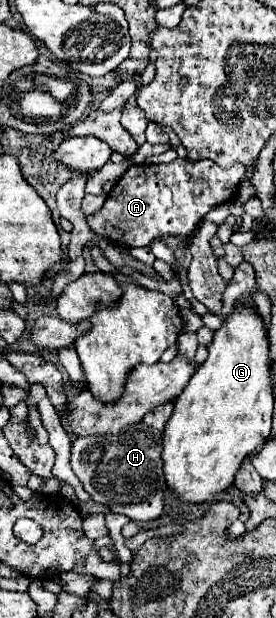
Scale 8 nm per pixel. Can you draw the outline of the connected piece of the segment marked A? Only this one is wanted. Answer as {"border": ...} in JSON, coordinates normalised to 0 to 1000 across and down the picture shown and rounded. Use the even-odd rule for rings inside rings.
{"border":[[[645,254],[587,267],[478,267],[391,312],[377,335],[319,351],[319,364],[355,380],[457,400],[529,400],[558,387],[594,387],[609,377],[674,387],[761,338],[855,319],[884,283],[891,270],[877,270],[877,264],[790,270],[761,257],[688,261]]]}

